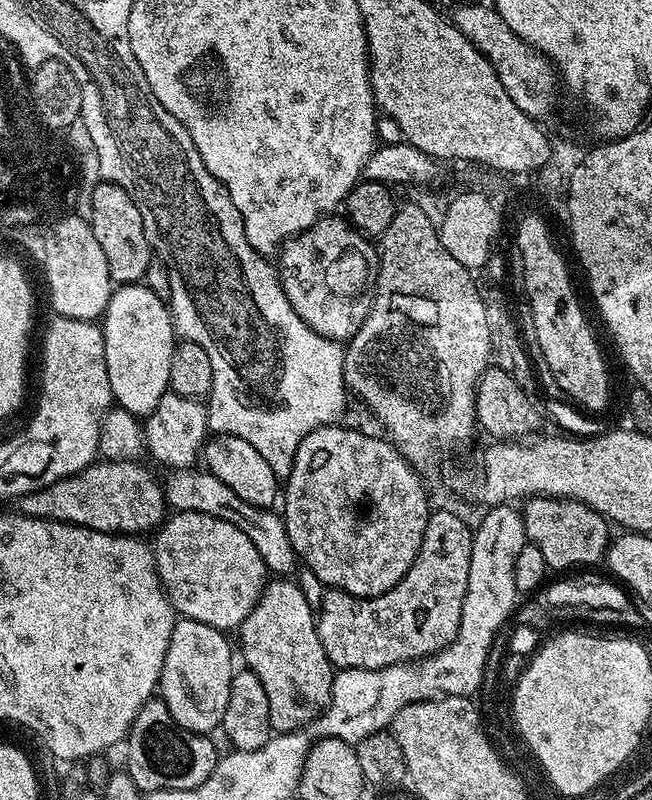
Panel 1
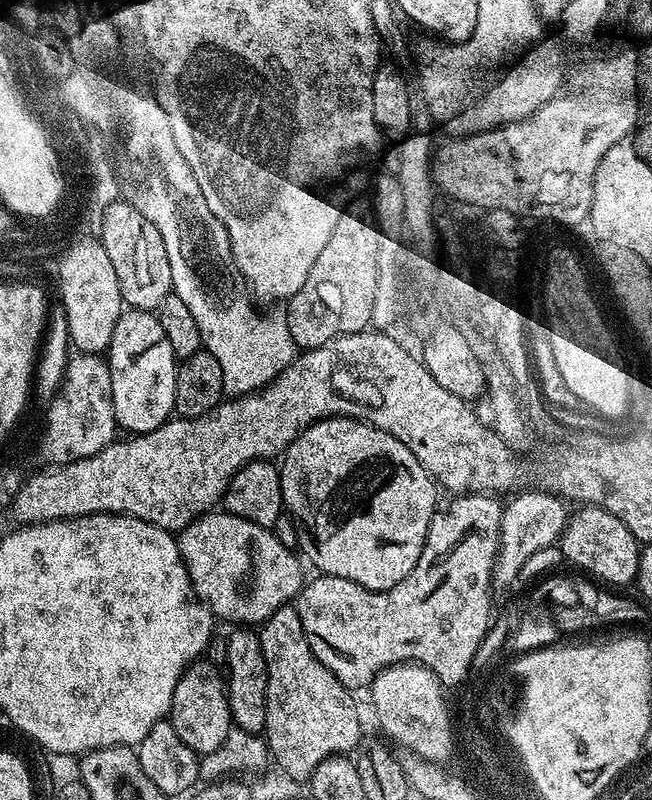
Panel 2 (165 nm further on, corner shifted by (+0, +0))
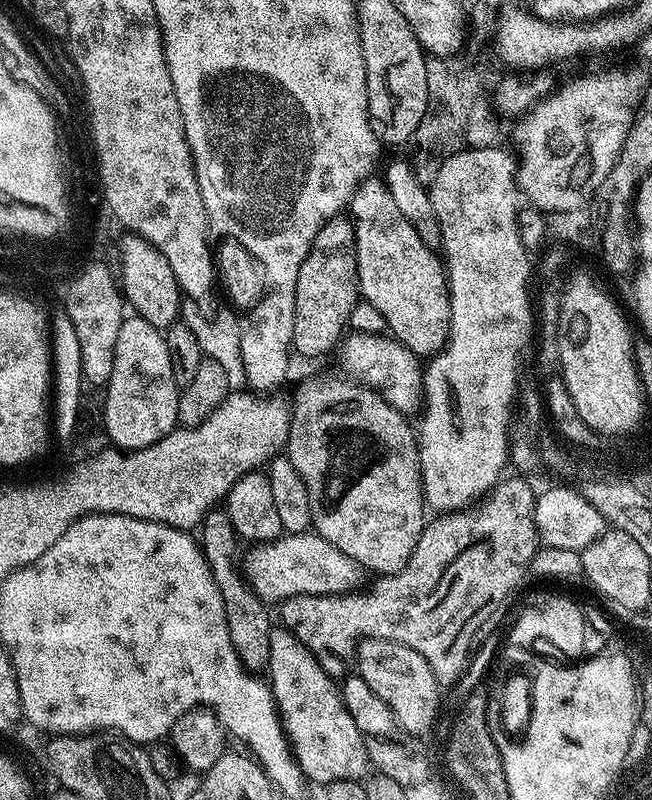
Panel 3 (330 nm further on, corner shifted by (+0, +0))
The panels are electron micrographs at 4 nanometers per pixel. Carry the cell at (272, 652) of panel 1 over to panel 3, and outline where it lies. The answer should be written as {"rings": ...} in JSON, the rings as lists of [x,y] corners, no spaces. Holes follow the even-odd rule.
{"rings":[[[283,626],[273,627],[270,634],[270,658],[266,679],[272,689],[272,697],[276,699],[276,708],[280,711],[284,732],[288,735],[296,760],[307,779],[334,783],[339,780],[363,781],[369,775],[370,765],[364,739],[358,726],[354,726],[354,718],[350,718],[342,702],[337,681],[320,665],[318,657],[306,646],[302,646],[296,635]]]}

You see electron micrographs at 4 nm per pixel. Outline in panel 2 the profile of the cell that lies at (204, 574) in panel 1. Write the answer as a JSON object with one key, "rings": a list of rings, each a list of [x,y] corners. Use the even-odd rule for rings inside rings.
{"rings":[[[223,510],[206,512],[187,524],[178,534],[178,543],[196,596],[217,621],[229,620],[232,626],[263,625],[274,610],[291,605],[306,583],[306,575],[300,569],[301,557],[293,549],[282,546],[272,528],[263,528]]]}

